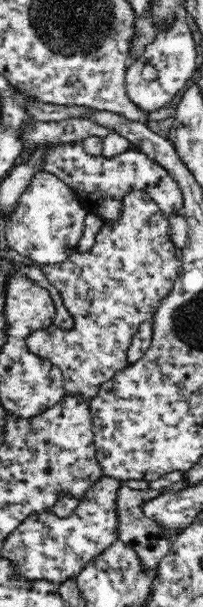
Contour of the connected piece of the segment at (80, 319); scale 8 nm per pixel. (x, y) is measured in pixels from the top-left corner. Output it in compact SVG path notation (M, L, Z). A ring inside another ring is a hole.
M134 190L132 193L126 195L123 199L123 214L114 222L104 222L101 230L95 237L95 244L89 251L86 252L73 252L72 255L68 255L68 259L64 259L62 263L54 263L52 265L42 265L40 269L44 272L47 280L60 292L64 305L70 312L74 325L69 330L63 330L52 324L43 330L32 332L26 339L28 349L32 354L38 355L43 359L48 359L52 364L56 365L64 375L64 390L66 395L79 395L79 397L90 401L94 398L100 390L100 387L112 379L117 372L123 371L128 364L128 348L130 347L134 334L138 331L140 324L145 320L154 317L154 312L158 309L160 302L168 295L168 292L173 288L175 279L178 277L180 266L183 260L183 250L175 246L174 240L171 239L170 223L158 204L142 190Z

